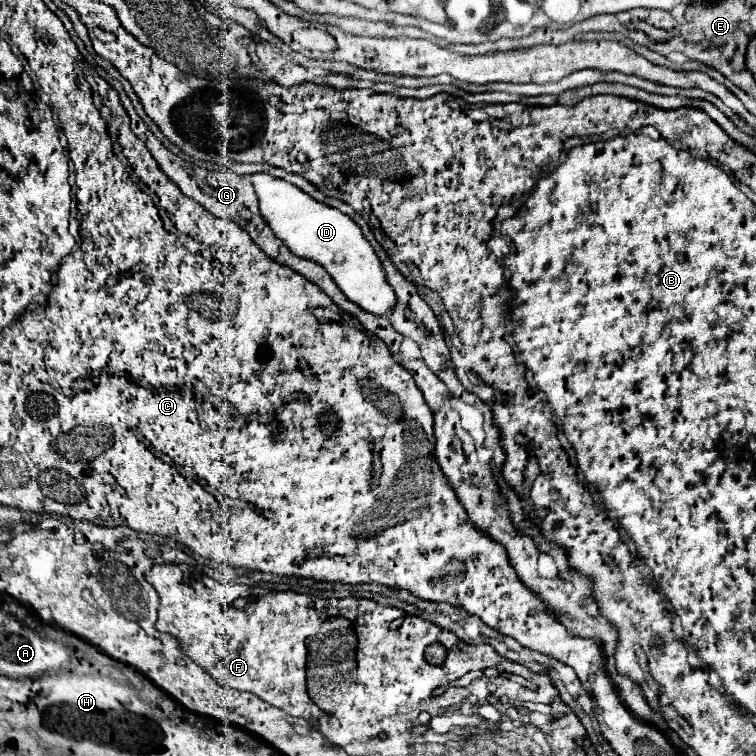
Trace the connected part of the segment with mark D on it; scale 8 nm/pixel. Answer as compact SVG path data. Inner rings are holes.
M253 174L251 180L259 196L259 208L265 222L295 256L321 264L347 300L357 304L361 310L375 316L385 316L395 308L397 296L387 282L379 256L363 236L361 228L347 214L313 200L297 186L273 178L271 174Z

